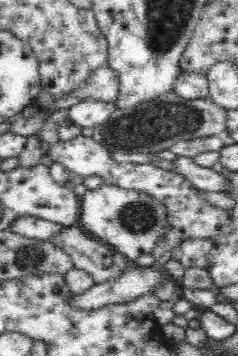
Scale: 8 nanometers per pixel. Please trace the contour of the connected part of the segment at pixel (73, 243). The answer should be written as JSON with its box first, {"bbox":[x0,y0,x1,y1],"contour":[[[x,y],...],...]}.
{"bbox":[48,224,132,283],"contour":[[[79,224],[63,226],[48,240],[69,256],[73,266],[91,274],[95,283],[118,278],[132,264],[111,246],[85,236]]]}

